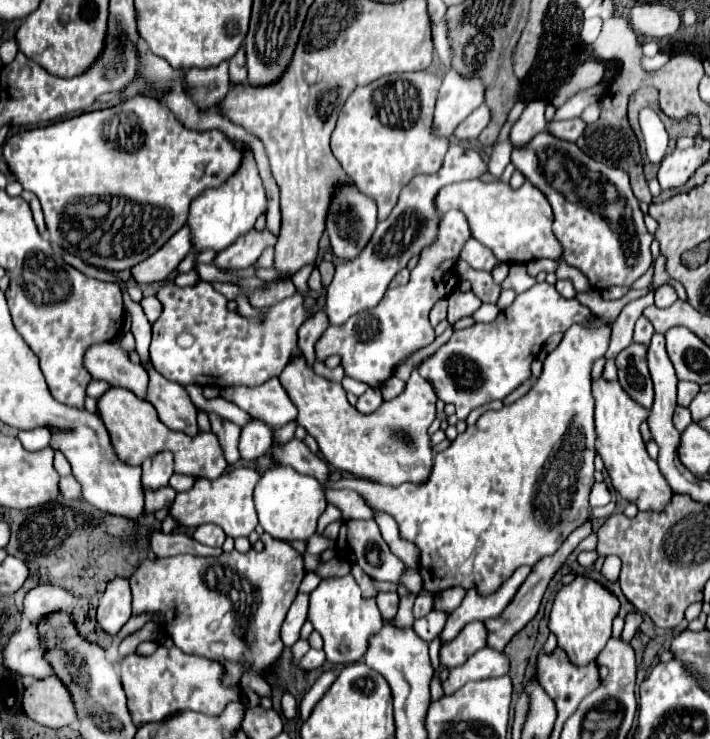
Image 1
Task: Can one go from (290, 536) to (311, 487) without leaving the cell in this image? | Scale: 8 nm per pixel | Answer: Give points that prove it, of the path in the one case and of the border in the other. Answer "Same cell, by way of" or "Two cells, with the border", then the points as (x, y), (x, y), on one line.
Same cell, by way of (289, 536), (287, 527)

